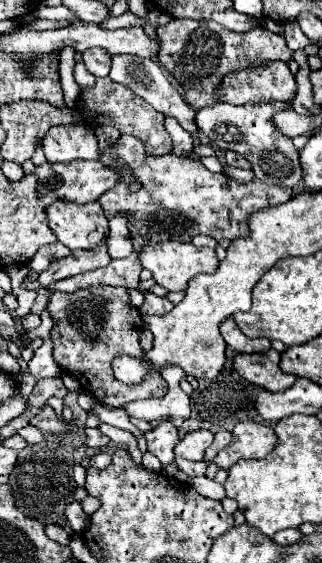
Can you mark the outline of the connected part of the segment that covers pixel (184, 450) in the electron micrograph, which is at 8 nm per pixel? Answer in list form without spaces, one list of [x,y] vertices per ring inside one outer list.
[[[196,430],[196,432],[188,432],[182,436],[182,440],[176,444],[174,454],[176,458],[184,458],[184,460],[202,460],[206,448],[212,444],[212,432],[208,430]]]

